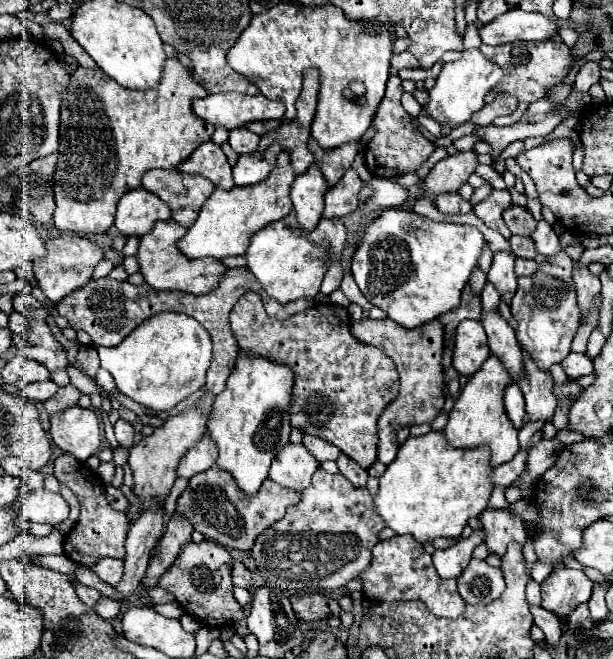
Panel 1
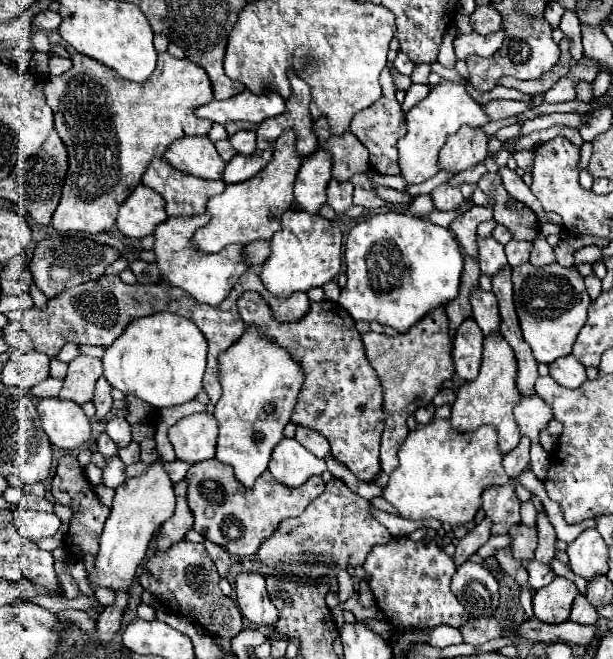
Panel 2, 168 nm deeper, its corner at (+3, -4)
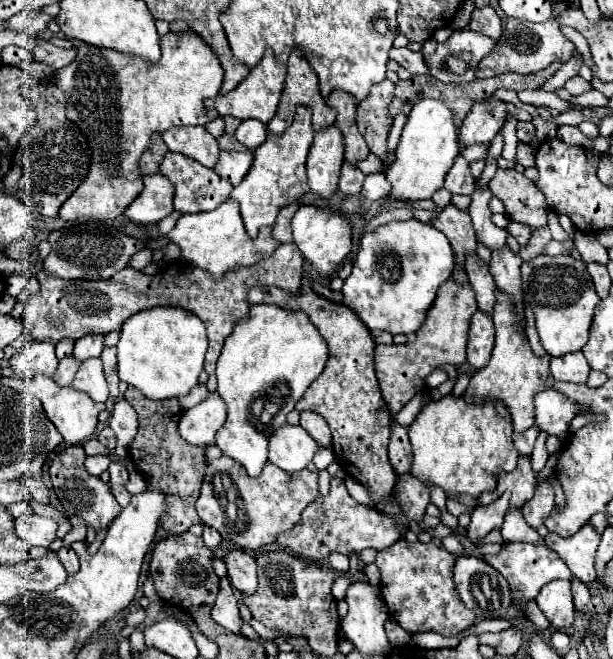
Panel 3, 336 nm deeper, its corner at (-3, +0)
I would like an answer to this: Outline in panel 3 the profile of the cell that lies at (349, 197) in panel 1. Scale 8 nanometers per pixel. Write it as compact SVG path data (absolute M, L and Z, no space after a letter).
M344 163L340 173L340 193L358 195L362 191L362 183L364 183L364 173L358 167Z

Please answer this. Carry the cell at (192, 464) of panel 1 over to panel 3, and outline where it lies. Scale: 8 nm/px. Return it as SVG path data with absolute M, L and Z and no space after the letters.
M210 393L206 401L184 411L178 433L190 445L214 445L216 433L226 423L226 405L218 393Z

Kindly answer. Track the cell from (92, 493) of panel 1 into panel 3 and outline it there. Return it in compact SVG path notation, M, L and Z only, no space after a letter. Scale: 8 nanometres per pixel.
M70 445L70 447L62 449L52 459L52 465L50 465L52 489L54 489L58 501L62 503L64 513L68 517L78 515L78 517L82 517L86 521L88 527L92 527L94 531L102 531L120 513L120 505L116 503L114 495L110 493L110 487L100 477L94 477L84 469L84 459L86 459L86 453L84 453L82 445Z

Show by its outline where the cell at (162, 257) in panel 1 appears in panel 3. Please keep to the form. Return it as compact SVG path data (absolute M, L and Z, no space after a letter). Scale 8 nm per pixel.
M228 199L212 211L182 215L176 221L174 229L168 233L168 239L180 247L180 261L184 261L192 267L204 269L218 281L220 277L224 277L228 271L232 271L236 267L250 267L266 257L270 257L278 245L278 241L270 235L270 231L272 231L272 227L266 227L260 231L260 235L256 239L250 239L244 231L238 203Z

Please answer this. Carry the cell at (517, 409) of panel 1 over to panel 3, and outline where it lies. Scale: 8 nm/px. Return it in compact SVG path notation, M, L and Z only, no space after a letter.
M544 389L534 397L536 407L536 427L548 435L564 439L568 433L568 423L580 413L580 407L566 399L556 389Z

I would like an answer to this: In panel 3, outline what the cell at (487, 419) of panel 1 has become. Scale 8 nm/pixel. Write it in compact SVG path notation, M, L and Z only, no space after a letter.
M500 291L496 295L492 319L496 329L496 343L494 343L492 357L484 369L474 373L464 393L464 399L474 405L482 405L484 401L504 403L504 407L510 411L514 433L524 433L534 425L534 403L532 403L534 393L550 387L550 369L548 369L550 357L540 359L532 353L526 337L516 327L516 313L512 311L512 301L508 299L508 295Z

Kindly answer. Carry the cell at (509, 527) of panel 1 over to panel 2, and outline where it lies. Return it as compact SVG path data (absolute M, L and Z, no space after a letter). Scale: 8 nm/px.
M492 485L482 495L482 509L492 519L492 533L502 535L520 521L520 499L516 497L514 485Z

